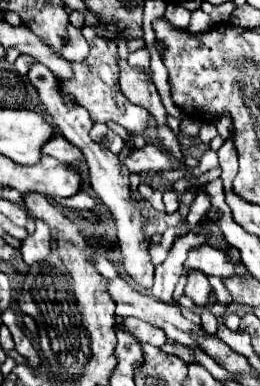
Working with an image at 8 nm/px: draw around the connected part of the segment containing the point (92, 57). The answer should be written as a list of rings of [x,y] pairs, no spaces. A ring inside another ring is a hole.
[[[84,27],[82,35],[90,45],[90,53],[82,63],[70,63],[72,65],[72,77],[68,81],[58,77],[60,87],[64,89],[64,93],[68,93],[68,101],[76,101],[78,105],[84,105],[84,109],[88,109],[94,123],[114,121],[114,123],[122,125],[134,137],[134,147],[142,149],[144,147],[142,133],[144,133],[144,129],[150,121],[150,115],[142,107],[132,105],[120,93],[120,87],[118,87],[118,47],[116,47],[116,43],[98,37],[94,27]]]

